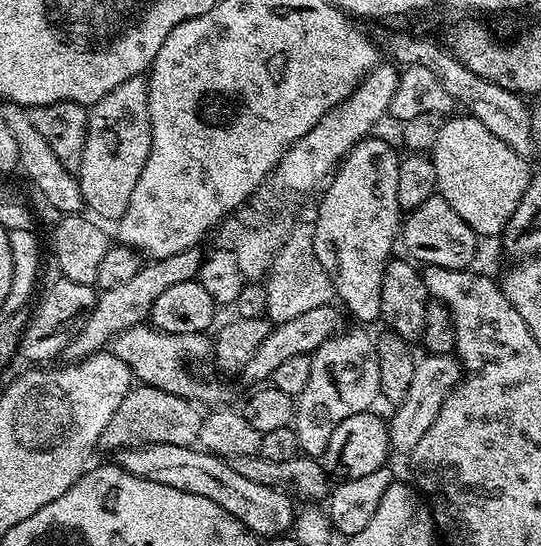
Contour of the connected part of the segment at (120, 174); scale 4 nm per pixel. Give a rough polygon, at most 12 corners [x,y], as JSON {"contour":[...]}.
{"contour":[[149,84],[89,110],[76,170],[98,219],[127,212],[151,152]]}

